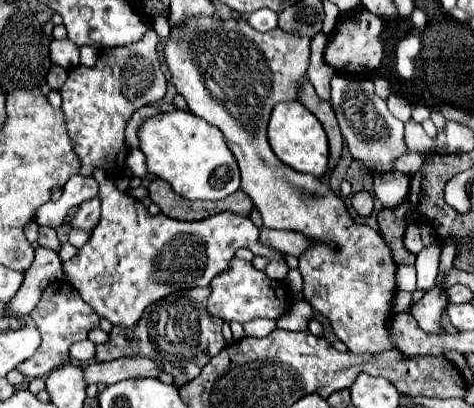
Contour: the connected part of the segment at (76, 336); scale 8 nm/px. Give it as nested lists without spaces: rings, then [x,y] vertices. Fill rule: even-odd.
[[[65,280],[51,282],[43,290],[37,306],[31,310],[29,316],[33,318],[33,322],[41,334],[41,346],[29,360],[25,360],[17,366],[17,370],[25,378],[45,378],[49,372],[63,366],[69,358],[69,346],[79,340],[85,340],[89,330],[99,326],[99,316],[87,304],[83,304],[81,296],[77,296],[77,292],[73,292],[73,286]]]

